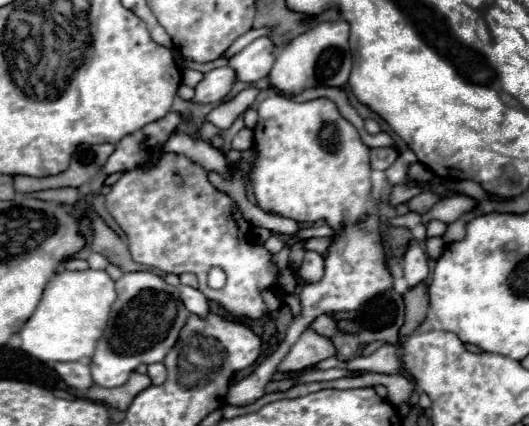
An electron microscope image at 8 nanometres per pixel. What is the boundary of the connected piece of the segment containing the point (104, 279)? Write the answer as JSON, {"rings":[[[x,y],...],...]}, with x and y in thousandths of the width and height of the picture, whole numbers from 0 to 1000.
{"rings":[[[163,631],[102,641],[68,730],[30,782],[42,796],[42,819],[72,847],[147,847],[155,838],[174,838],[174,815],[181,796],[189,796],[197,758],[204,758],[212,702],[219,702],[216,660],[200,636]]]}

